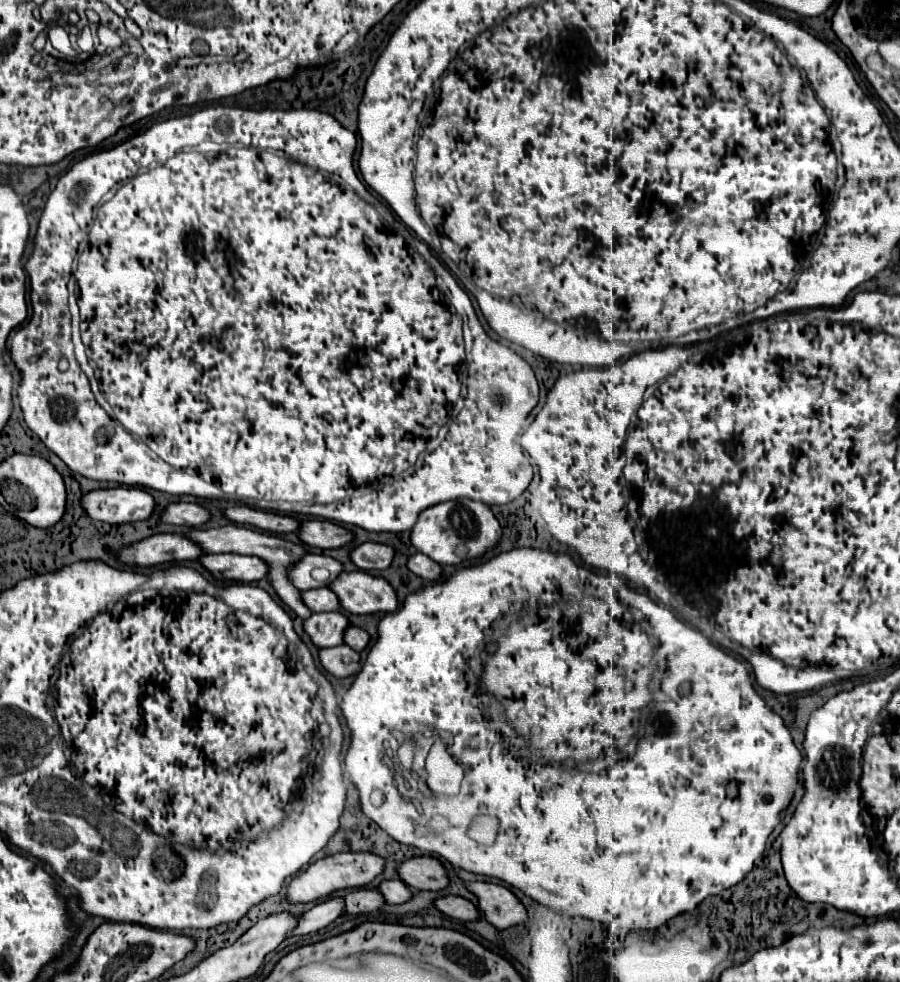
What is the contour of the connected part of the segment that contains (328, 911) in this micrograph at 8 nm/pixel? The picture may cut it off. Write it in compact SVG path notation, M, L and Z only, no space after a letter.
M328 898L324 902L318 902L312 910L304 912L300 918L300 926L296 928L296 932L292 934L308 934L308 932L316 932L324 926L328 926L330 922L334 922L338 916L344 914L344 898Z

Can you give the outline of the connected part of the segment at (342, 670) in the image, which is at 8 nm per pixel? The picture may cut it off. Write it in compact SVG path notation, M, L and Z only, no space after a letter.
M346 644L334 648L322 648L320 662L336 678L354 676L360 670L360 654Z

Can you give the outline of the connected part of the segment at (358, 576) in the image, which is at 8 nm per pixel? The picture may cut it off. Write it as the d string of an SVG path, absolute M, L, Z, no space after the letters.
M364 570L340 574L332 582L332 590L338 594L340 606L352 614L390 614L398 610L398 596L392 584Z

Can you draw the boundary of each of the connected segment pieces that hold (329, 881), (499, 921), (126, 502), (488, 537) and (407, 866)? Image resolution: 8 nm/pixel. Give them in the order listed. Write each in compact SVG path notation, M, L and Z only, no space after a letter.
M340 852L340 854L320 858L314 864L310 864L310 868L306 872L302 872L300 876L296 876L290 882L288 900L290 902L310 902L310 900L326 898L336 890L366 886L378 874L384 872L384 866L386 866L386 860L374 852Z
M470 882L468 888L478 896L478 906L486 920L498 930L528 922L528 908L504 884Z
M132 486L94 490L82 498L82 506L90 518L110 524L144 522L156 514L154 496Z
M460 498L460 500L436 504L428 508L424 514L420 514L420 522L416 522L416 526L412 528L410 538L412 544L432 560L440 564L458 566L466 560L478 560L486 556L486 552L496 548L498 542L502 540L502 528L484 502L472 502Z
M418 856L402 862L398 876L416 890L444 890L450 884L448 870L434 856Z

